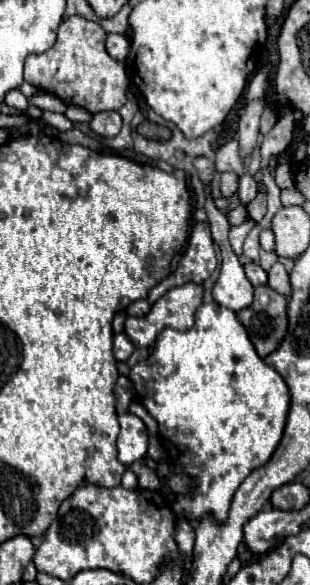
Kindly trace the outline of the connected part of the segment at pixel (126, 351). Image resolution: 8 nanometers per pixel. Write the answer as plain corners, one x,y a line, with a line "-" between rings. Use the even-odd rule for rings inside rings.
119,333
113,337
113,357
115,361
127,361
127,357
133,353
135,345
127,339
127,335

